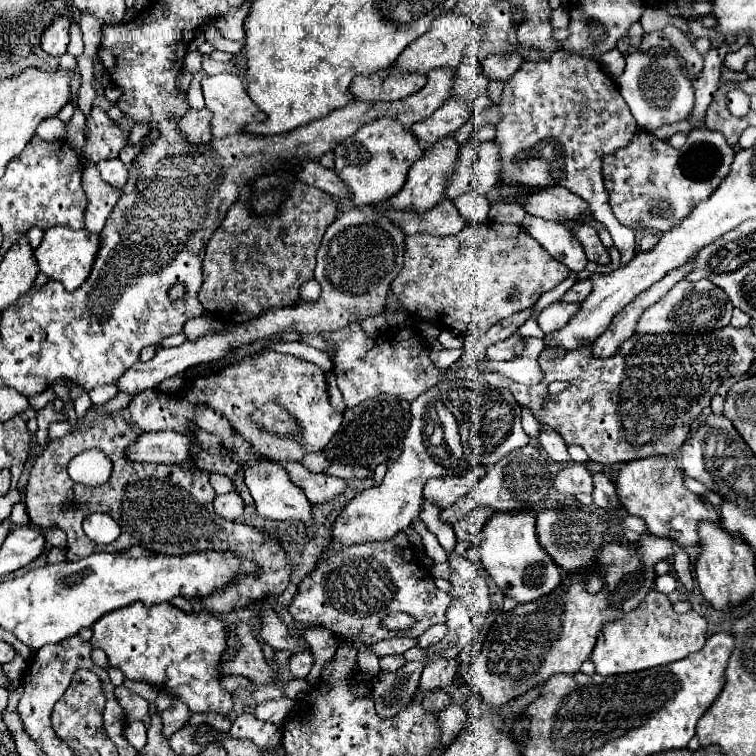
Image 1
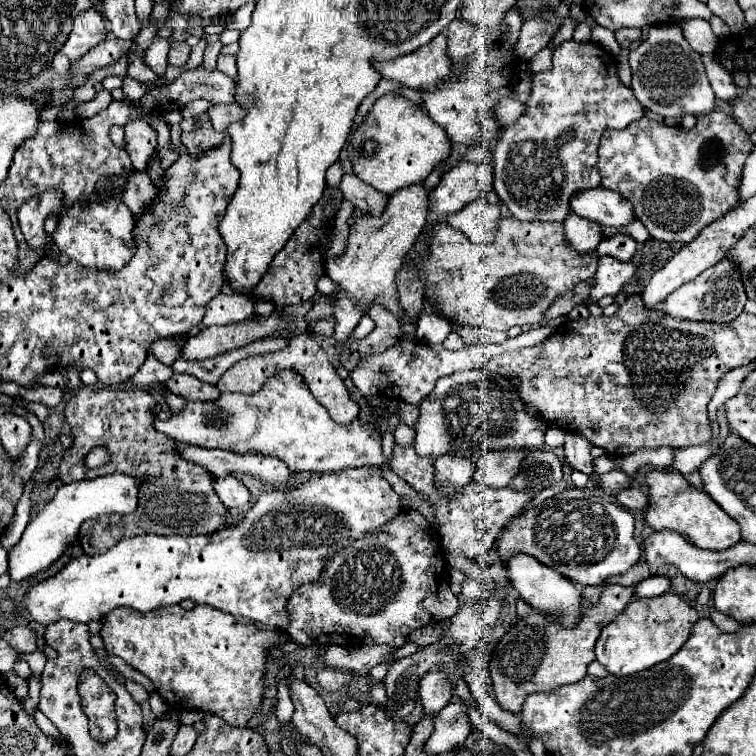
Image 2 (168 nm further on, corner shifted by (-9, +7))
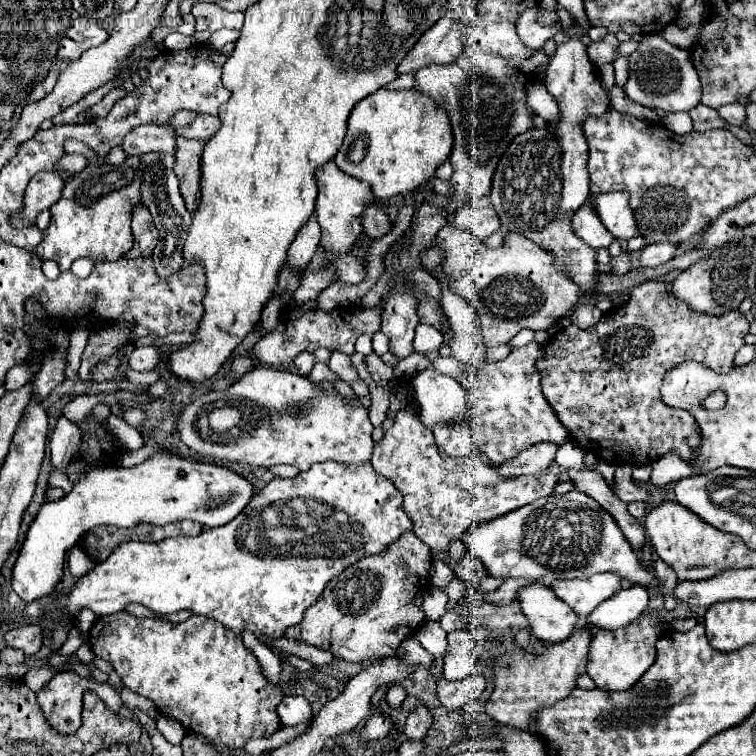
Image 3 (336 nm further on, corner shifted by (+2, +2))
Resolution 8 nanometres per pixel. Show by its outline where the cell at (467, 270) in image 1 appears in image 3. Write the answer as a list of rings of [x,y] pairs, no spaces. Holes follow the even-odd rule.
[[[446,225],[434,243],[444,251],[442,271],[452,277],[452,287],[478,313],[486,347],[508,343],[520,329],[548,331],[578,301],[576,285],[554,269],[552,255],[520,233],[508,231],[504,243],[490,249],[472,233]]]

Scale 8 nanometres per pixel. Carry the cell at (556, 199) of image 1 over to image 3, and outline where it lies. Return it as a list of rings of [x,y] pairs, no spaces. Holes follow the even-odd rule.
[[[614,191],[604,195],[594,195],[592,203],[602,223],[616,239],[632,239],[640,235],[640,229],[636,225],[634,213],[628,203],[628,193]]]

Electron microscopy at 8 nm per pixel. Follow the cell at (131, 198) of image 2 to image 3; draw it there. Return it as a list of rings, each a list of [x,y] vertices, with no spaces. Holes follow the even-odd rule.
[[[138,205],[134,209],[132,233],[134,233],[134,247],[124,257],[128,257],[128,259],[150,257],[152,255],[152,249],[158,243],[158,231],[156,231],[156,227],[152,223],[150,211],[144,205]]]

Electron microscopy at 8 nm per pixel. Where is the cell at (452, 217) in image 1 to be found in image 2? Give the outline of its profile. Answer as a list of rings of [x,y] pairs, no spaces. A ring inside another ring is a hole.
[[[483,196],[467,204],[455,214],[445,216],[445,224],[453,226],[455,230],[461,230],[471,240],[481,242],[489,236],[489,244],[495,238],[495,226],[499,222],[499,204],[491,206]]]

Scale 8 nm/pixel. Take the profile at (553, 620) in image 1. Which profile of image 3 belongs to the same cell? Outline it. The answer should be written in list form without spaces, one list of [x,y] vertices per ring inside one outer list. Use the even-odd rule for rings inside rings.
[[[578,629],[566,641],[556,645],[546,645],[544,653],[532,655],[514,647],[494,663],[494,691],[486,703],[486,713],[498,725],[528,731],[536,725],[536,713],[542,707],[552,707],[556,701],[568,697],[576,687],[576,679],[586,671],[590,631]]]

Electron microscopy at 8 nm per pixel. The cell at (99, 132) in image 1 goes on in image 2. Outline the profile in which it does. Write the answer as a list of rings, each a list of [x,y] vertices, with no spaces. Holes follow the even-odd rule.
[[[135,118],[131,124],[125,124],[125,152],[129,152],[135,170],[145,170],[147,158],[155,148],[157,134],[145,120]]]

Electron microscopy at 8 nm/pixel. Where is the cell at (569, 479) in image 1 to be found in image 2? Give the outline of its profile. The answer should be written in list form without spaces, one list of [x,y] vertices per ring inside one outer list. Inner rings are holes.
[[[613,470],[613,472],[607,472],[607,474],[601,474],[599,476],[599,484],[601,484],[601,490],[609,496],[617,494],[619,490],[627,488],[631,484],[633,478],[629,478],[627,474],[623,474],[621,470]]]

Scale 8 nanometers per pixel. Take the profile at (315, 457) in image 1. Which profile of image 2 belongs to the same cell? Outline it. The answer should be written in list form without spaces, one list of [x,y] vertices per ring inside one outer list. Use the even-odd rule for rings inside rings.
[[[283,370],[277,376],[269,378],[261,392],[245,396],[245,394],[221,394],[219,400],[213,402],[187,402],[181,414],[173,416],[171,420],[157,420],[159,432],[167,434],[169,438],[193,444],[201,448],[223,448],[239,454],[265,454],[275,456],[283,460],[293,472],[337,472],[343,468],[357,468],[357,466],[369,466],[369,464],[385,464],[383,452],[381,452],[381,436],[371,426],[363,426],[357,420],[353,420],[347,426],[335,424],[327,410],[321,408],[321,404],[315,402],[311,392],[307,390],[303,378],[291,370]]]

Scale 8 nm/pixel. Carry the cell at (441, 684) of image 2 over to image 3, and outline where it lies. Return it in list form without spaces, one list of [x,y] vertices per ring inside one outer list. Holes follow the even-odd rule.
[[[416,707],[410,715],[408,715],[408,721],[406,721],[406,727],[404,727],[404,735],[410,739],[410,741],[420,741],[428,735],[428,729],[432,725],[432,715],[428,709],[424,707]]]

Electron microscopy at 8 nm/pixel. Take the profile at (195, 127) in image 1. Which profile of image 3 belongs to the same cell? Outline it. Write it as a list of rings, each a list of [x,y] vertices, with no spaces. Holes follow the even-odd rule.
[[[178,137],[178,149],[176,149],[176,163],[174,173],[180,179],[180,195],[184,199],[186,209],[192,213],[196,209],[198,193],[200,193],[200,155],[204,149],[204,141],[184,139]]]

